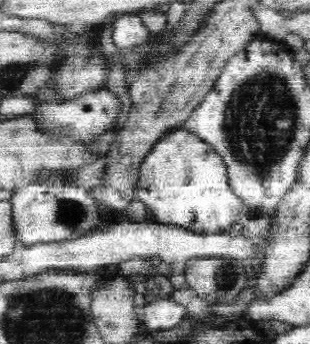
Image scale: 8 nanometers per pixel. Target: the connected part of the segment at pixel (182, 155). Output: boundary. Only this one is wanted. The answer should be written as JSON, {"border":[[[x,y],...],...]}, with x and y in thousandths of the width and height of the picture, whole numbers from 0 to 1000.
{"border":[[[600,360],[510,398],[468,448],[445,506],[439,573],[487,608],[497,642],[584,654],[642,677],[700,677],[800,631],[790,581],[745,544],[716,451]]]}

